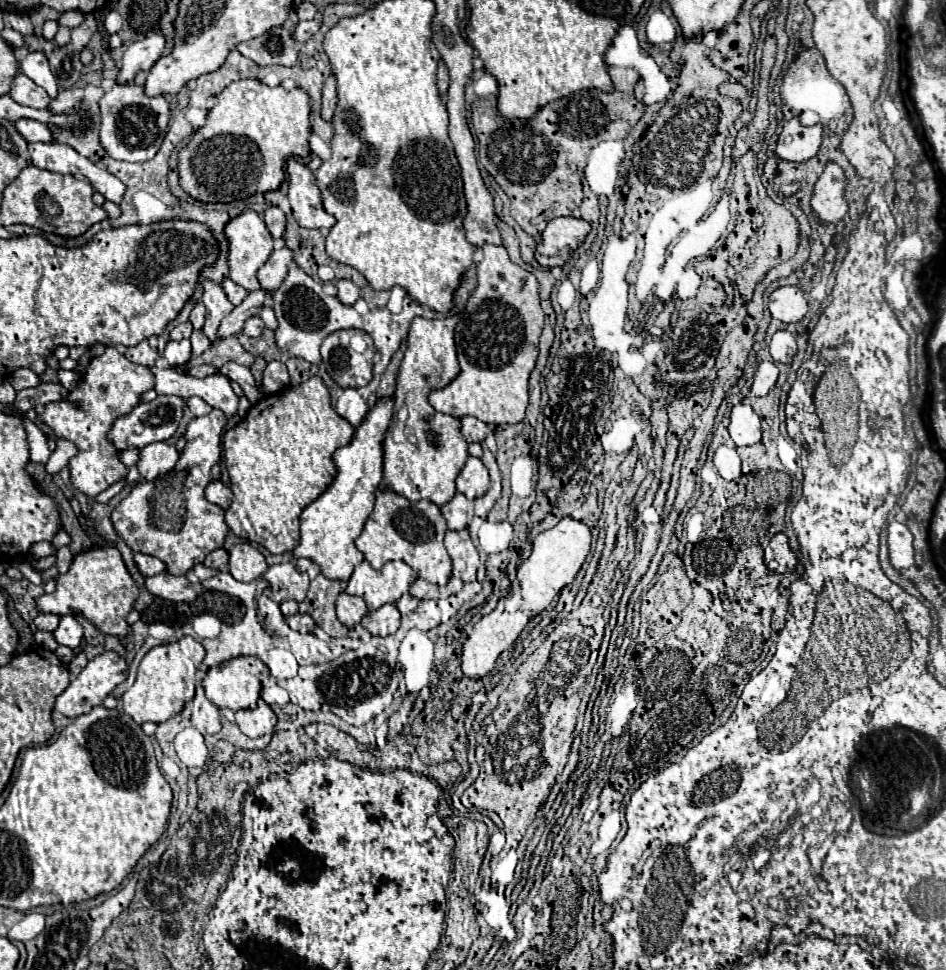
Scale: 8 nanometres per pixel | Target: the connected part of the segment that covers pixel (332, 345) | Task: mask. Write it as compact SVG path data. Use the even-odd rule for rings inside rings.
M338 330L322 342L322 362L334 382L342 388L362 388L372 380L374 342L362 330ZM360 334L366 340L366 350L356 352L350 346L350 338Z

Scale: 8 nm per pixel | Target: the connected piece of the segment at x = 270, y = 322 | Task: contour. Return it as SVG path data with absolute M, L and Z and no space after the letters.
M268 304L260 306L260 314L256 314L256 316L260 316L260 318L262 318L262 322L266 324L266 328L270 328L270 330L274 330L274 328L278 326L276 316L274 316L274 310L272 310Z

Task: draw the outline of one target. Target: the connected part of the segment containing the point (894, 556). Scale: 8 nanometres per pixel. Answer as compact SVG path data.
M896 520L888 524L888 552L890 552L890 564L896 570L906 570L914 564L912 534L904 524Z

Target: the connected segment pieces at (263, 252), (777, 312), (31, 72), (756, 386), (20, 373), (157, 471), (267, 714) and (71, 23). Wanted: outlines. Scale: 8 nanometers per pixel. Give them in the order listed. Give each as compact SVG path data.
M244 210L240 216L232 218L226 222L224 226L224 236L228 240L228 270L230 270L230 278L240 284L246 290L256 290L260 284L256 280L256 272L258 268L268 260L268 256L272 254L272 246L274 240L264 224L264 220L260 218L258 212L254 210Z
M782 286L770 294L768 310L780 322L798 322L808 312L808 302L798 286Z
M30 52L24 58L24 62L20 64L20 68L32 82L36 82L40 88L44 88L52 100L58 96L60 88L56 84L56 78L52 76L52 72L48 68L48 60L42 52Z
M760 362L756 374L754 374L754 384L752 384L752 394L754 396L766 396L770 388L774 388L778 380L778 368L774 362Z
M20 368L16 370L12 376L10 376L10 382L12 382L12 388L18 392L18 390L24 390L24 388L36 388L42 384L42 380L28 368Z
M154 442L140 450L138 470L146 480L156 480L170 472L178 462L178 450L168 442Z
M258 700L258 706L254 710L238 710L234 716L236 724L248 738L260 738L264 734L270 734L276 724L276 714L264 700Z
M65 12L58 20L59 25L68 28L79 26L84 21L84 15L81 12Z

